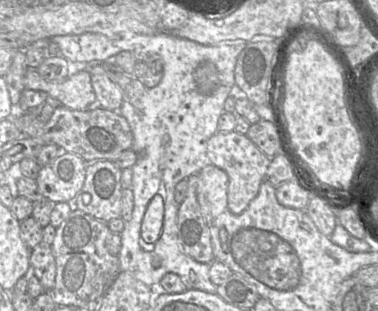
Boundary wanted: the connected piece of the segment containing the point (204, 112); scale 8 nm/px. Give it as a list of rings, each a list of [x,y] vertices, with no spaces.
[[[122,32],[115,36],[101,33],[83,33],[57,35],[50,38],[59,44],[62,56],[78,67],[90,64],[102,64],[112,60],[122,51],[153,52],[163,60],[163,77],[158,85],[147,88],[141,98],[141,111],[135,108],[123,90],[123,102],[120,114],[126,118],[133,134],[132,150],[137,154],[137,162],[132,167],[132,192],[134,208],[132,217],[125,222],[121,233],[122,247],[118,254],[121,272],[131,272],[137,279],[151,288],[160,291],[159,284],[167,273],[177,274],[187,289],[197,289],[208,293],[216,293],[217,285],[210,280],[211,263],[200,263],[187,255],[178,237],[178,208],[175,201],[176,185],[193,174],[198,174],[210,164],[207,155],[208,140],[218,132],[218,119],[224,111],[224,103],[235,83],[235,66],[239,54],[246,47],[243,39],[226,40],[219,44],[203,45],[196,41],[171,35],[166,32],[141,34]]]

